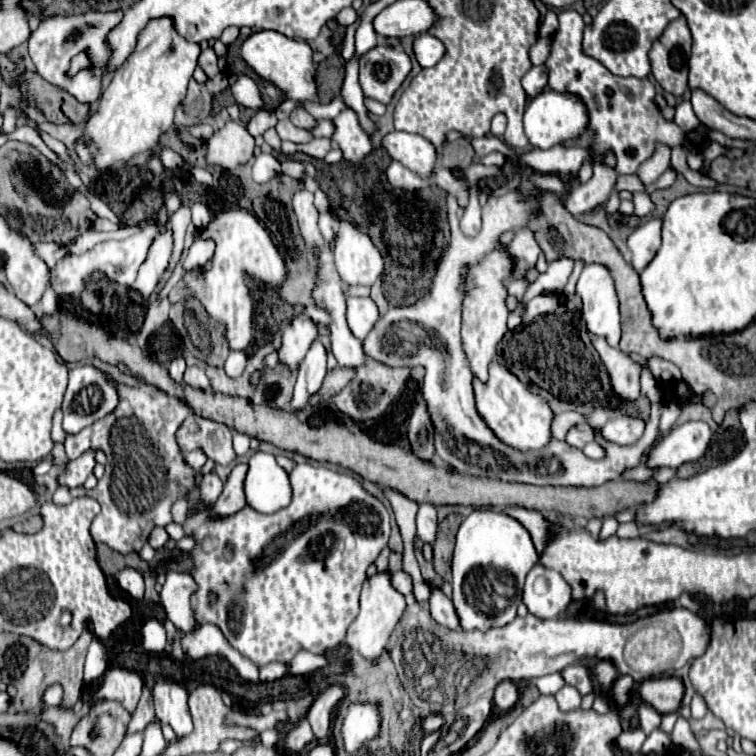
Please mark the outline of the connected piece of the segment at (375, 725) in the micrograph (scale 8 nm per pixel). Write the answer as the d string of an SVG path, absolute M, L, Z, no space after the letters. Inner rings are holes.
M351 702L341 724L343 748L347 754L357 752L363 744L379 736L381 716L377 704L359 704Z

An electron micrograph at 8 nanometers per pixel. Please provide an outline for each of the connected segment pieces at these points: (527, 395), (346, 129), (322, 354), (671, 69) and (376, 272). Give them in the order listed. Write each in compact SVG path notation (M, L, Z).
M493 362L489 366L489 380L487 384L481 384L475 380L475 396L477 396L477 410L485 418L487 426L497 434L499 440L505 444L517 448L517 450L533 450L543 448L551 438L551 420L553 412L547 402L541 400L541 396L535 396L529 392L525 384L521 384L507 366Z
M347 108L333 122L335 122L333 140L339 144L343 160L359 168L361 162L367 158L367 154L373 150L373 146L369 136L361 130L357 114L351 108Z
M315 340L299 366L295 392L289 402L291 410L301 410L303 406L307 406L309 398L321 388L321 382L327 374L325 364L327 364L327 350L323 348L323 344L319 340Z
M685 16L675 18L665 28L663 36L653 44L651 72L661 88L673 96L683 96L687 90L687 72L689 72L689 56L691 56L691 32Z
M343 220L335 236L335 266L345 284L371 286L383 276L383 258L367 234Z

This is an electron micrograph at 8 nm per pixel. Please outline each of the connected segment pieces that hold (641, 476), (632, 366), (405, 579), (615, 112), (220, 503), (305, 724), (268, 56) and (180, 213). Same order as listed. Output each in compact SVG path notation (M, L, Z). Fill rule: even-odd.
M635 466L635 468L627 468L623 470L623 476L621 478L627 478L627 480L637 480L637 482L647 482L649 476L653 476L655 470L651 468L643 468L643 466Z
M591 336L595 350L601 354L601 360L605 362L611 386L617 392L617 398L621 400L635 400L635 388L639 388L641 378L641 364L631 360L627 354L623 354L619 348L611 348L603 338Z
M403 570L391 574L391 584L393 584L393 588L395 588L399 594L403 594L403 596L409 596L409 594L413 592L413 580L411 580L411 576L405 574Z
M563 10L559 14L559 30L553 34L553 48L545 62L549 68L549 88L557 92L573 92L583 98L583 102L589 108L589 128L595 132L595 142L591 146L595 154L595 166L593 166L593 178L575 192L565 202L565 208L579 216L581 212L587 212L595 208L597 204L603 204L607 196L613 190L613 184L617 176L621 174L633 174L647 158L653 156L657 144L665 144L669 148L683 144L685 132L675 124L667 122L659 108L655 106L655 88L647 78L635 78L635 76L615 76L611 74L599 60L587 56L581 46L583 38L583 18L575 10ZM607 150L613 150L617 156L617 166L607 168L601 158Z
M237 464L225 486L223 486L223 494L219 496L219 500L215 502L215 514L217 516L229 516L229 514L235 514L237 510L241 510L247 500L245 500L245 492L243 492L243 480L247 476L247 464Z
M303 718L299 720L299 724L289 732L287 736L287 748L293 750L293 752L301 752L305 744L309 744L313 740L313 732L311 732L311 726L309 726L309 720Z
M259 30L259 32L253 32L241 44L241 56L261 78L273 82L291 100L297 100L297 102L315 100L317 96L315 64L313 64L313 52L309 44L301 40L291 40L275 30Z
M181 205L181 207L173 213L168 220L169 226L171 225L174 235L174 247L168 268L162 275L162 278L157 285L155 292L158 293L164 287L164 284L170 280L184 249L185 235L188 225L191 223L191 211L188 206Z

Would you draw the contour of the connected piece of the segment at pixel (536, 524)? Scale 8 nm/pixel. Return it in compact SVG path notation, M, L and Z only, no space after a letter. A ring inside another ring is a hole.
M505 506L503 514L519 520L527 528L527 532L531 534L537 552L543 550L545 540L549 536L549 524L543 518L543 514L539 514L537 510L527 510L527 508L519 508L519 506Z

